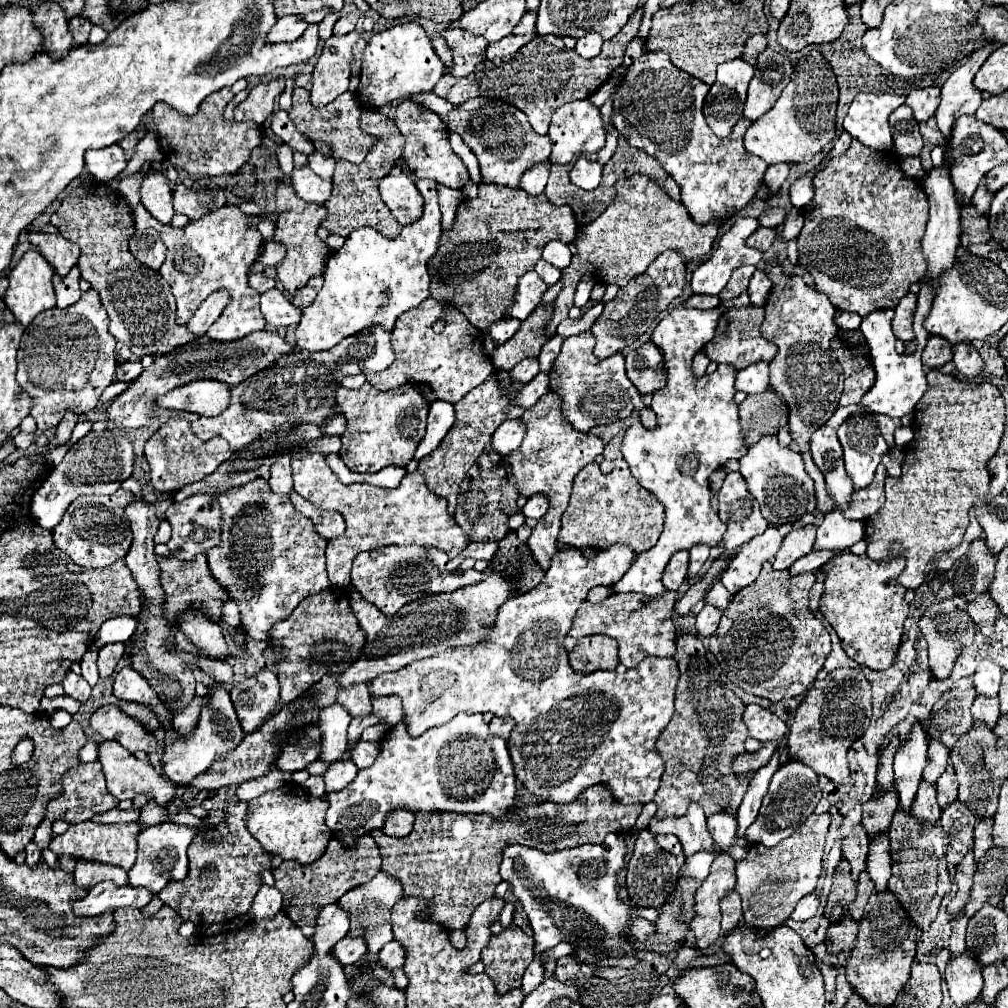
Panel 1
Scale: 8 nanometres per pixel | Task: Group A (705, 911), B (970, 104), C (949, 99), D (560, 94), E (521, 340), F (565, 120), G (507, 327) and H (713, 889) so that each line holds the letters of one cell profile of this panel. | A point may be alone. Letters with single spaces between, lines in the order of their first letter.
A H
B C
D
E
F
G

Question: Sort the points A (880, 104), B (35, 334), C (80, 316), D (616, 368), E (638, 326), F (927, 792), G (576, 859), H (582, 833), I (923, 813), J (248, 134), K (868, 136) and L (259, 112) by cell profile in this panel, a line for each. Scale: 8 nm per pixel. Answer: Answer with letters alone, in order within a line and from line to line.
A K
B C
D
E
F I
G
H
J
L

